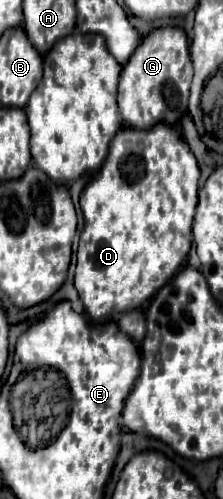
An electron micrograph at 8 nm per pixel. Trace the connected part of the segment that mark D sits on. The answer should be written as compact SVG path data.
M156 124L150 130L124 128L116 134L104 166L98 174L94 174L80 196L84 230L78 244L74 286L92 320L108 320L112 314L140 308L186 264L192 248L192 220L198 202L198 178L200 170L196 158L174 128Z

